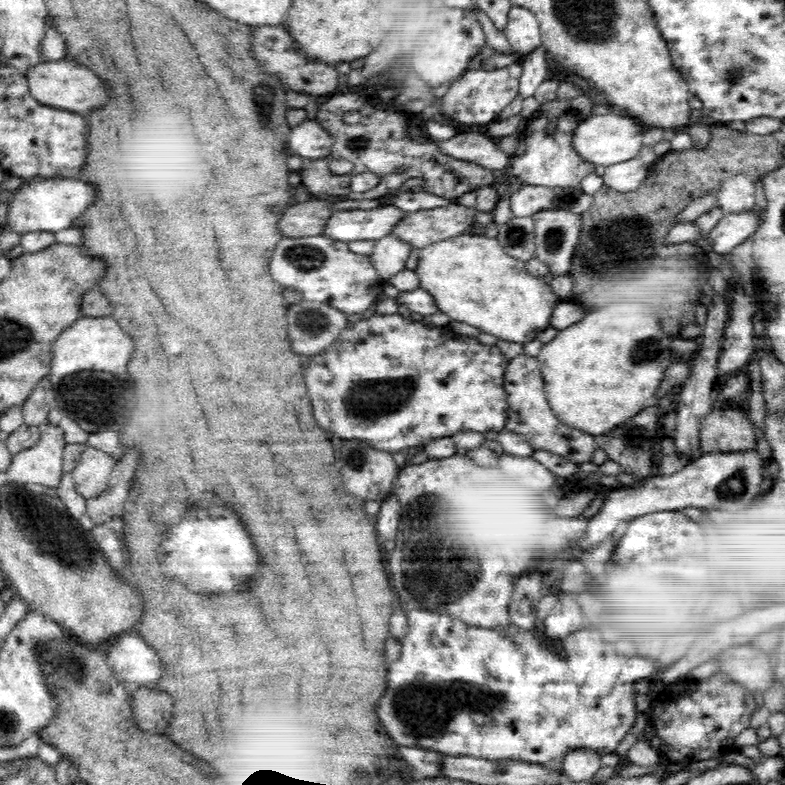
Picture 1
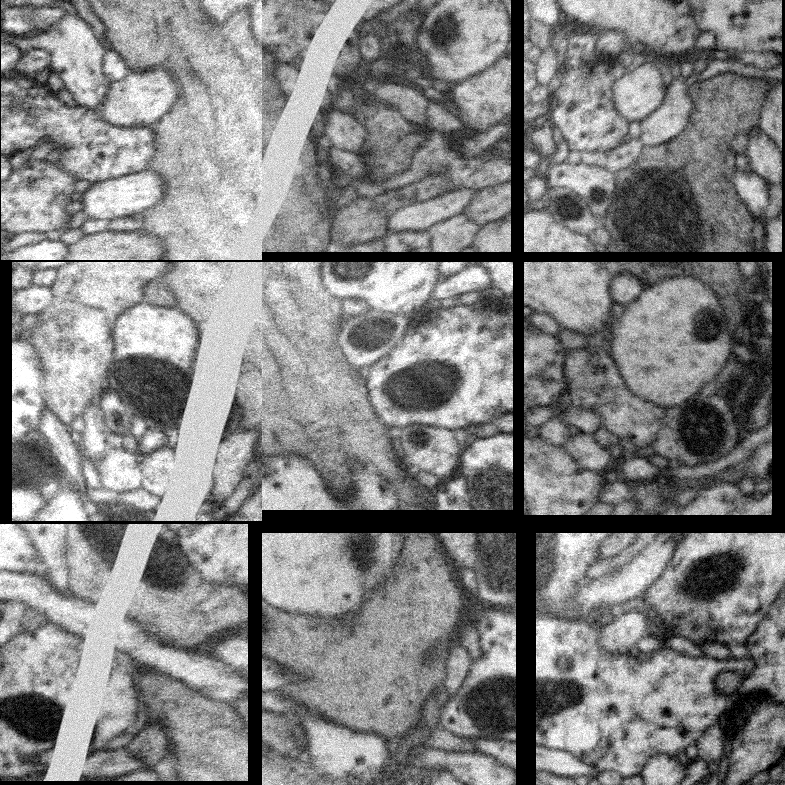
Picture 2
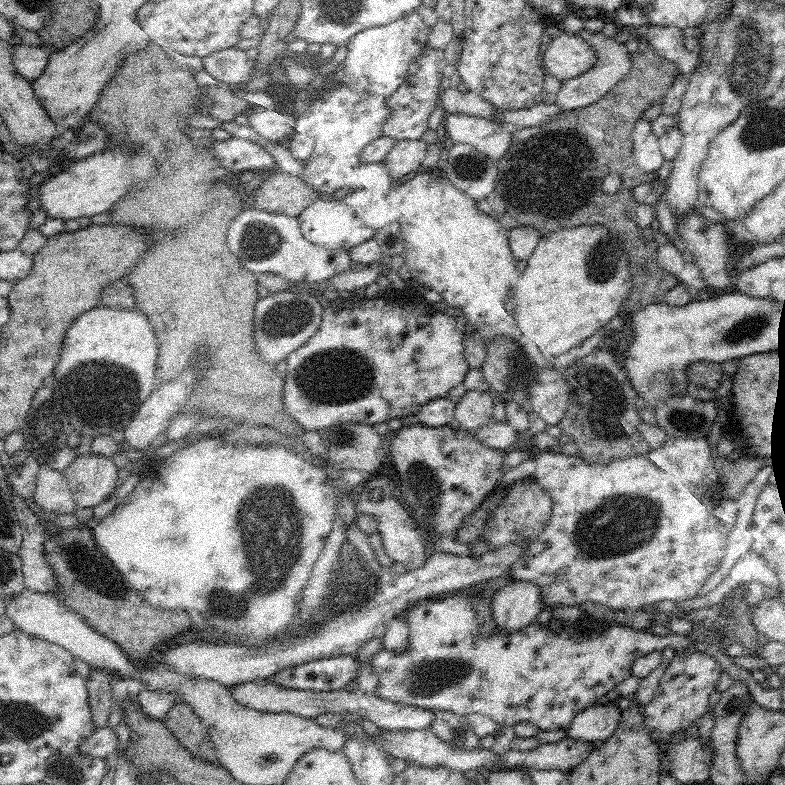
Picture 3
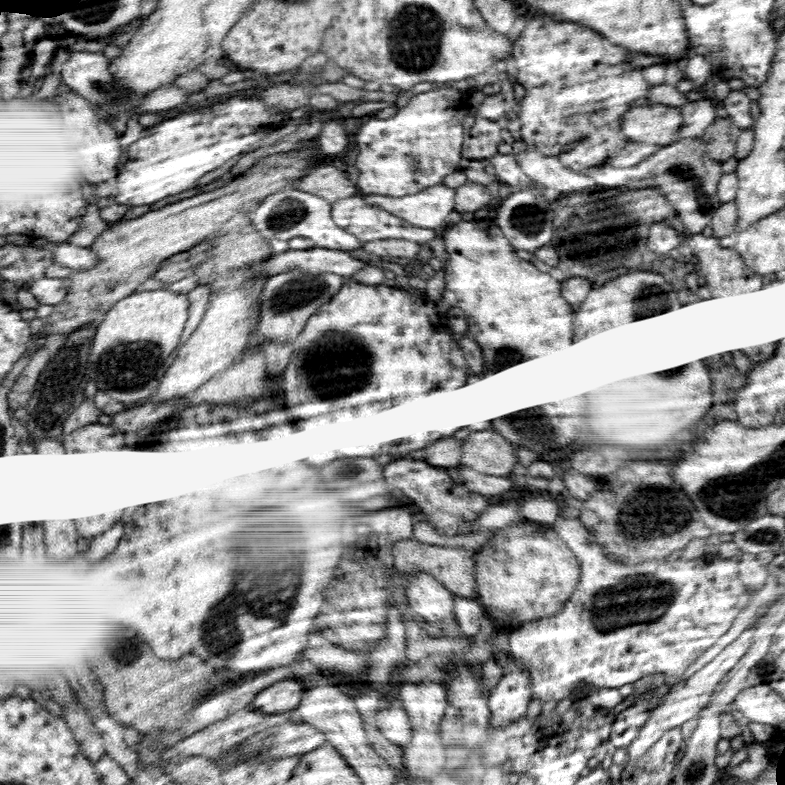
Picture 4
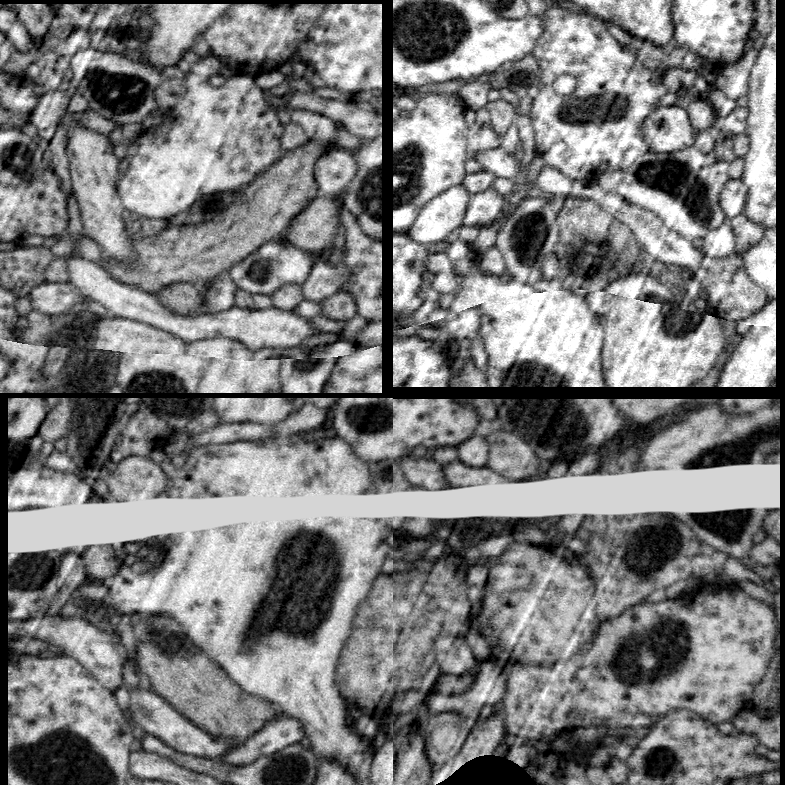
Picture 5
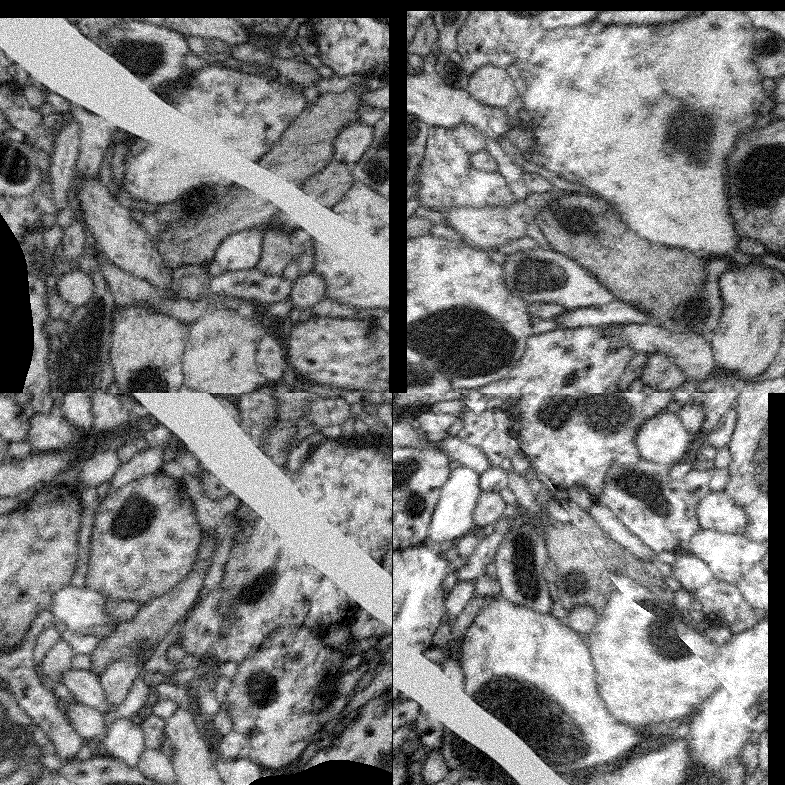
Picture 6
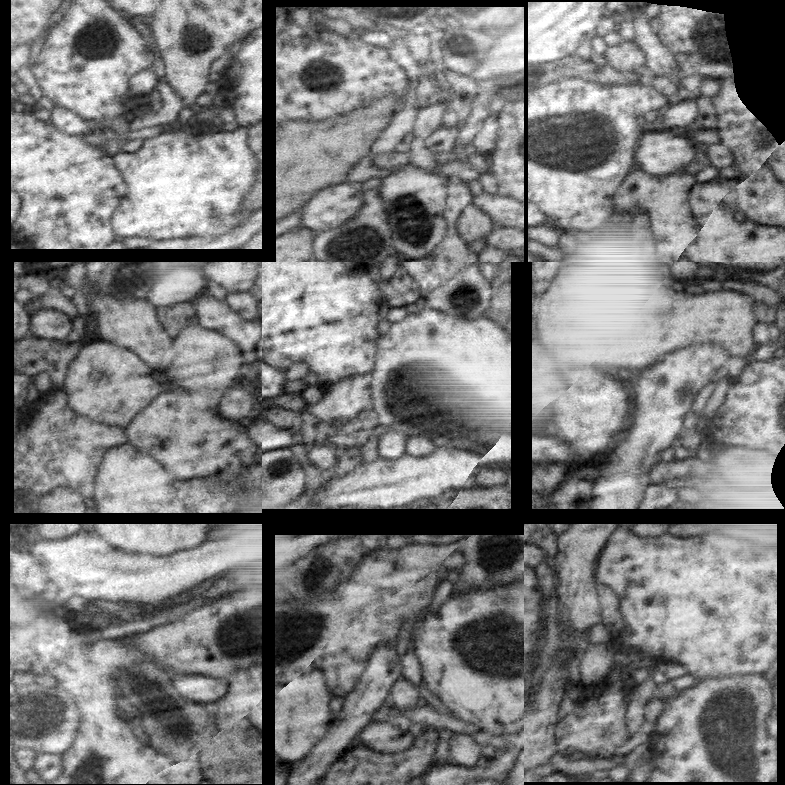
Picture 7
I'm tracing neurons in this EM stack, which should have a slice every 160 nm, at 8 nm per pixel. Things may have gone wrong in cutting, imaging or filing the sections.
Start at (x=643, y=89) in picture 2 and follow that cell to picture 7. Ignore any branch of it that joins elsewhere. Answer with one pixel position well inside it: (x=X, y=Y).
(x=664, y=153)

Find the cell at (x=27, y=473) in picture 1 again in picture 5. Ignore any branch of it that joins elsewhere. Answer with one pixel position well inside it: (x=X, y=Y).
(x=100, y=564)

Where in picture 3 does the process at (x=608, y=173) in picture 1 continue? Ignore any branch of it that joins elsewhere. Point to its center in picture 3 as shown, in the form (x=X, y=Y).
(x=614, y=62)

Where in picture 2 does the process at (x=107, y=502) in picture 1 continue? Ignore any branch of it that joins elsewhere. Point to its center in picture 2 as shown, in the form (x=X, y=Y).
(x=232, y=454)

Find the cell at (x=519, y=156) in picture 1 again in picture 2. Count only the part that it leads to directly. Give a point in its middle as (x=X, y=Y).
(x=593, y=121)

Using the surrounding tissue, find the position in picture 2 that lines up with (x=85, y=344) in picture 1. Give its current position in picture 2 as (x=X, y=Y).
(x=136, y=328)

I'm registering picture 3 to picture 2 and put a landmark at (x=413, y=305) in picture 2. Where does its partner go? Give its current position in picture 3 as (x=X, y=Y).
(x=335, y=288)

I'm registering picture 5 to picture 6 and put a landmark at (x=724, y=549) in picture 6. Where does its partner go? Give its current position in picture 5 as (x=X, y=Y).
(x=747, y=230)

